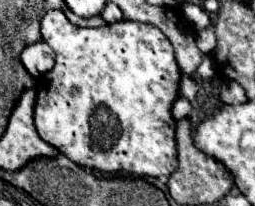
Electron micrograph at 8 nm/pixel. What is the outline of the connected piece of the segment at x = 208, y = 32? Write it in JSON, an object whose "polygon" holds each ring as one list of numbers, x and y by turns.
{"polygon":[[209,26,197,34,197,48,201,52,211,52,215,46,217,46,217,40,215,40,215,28,213,26]]}

